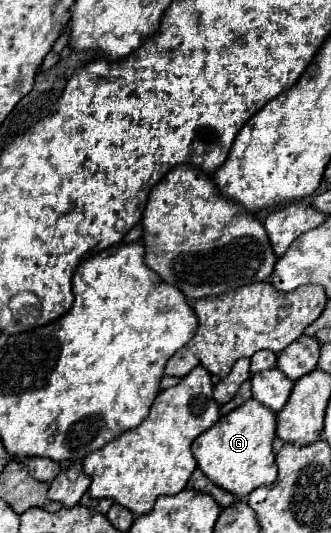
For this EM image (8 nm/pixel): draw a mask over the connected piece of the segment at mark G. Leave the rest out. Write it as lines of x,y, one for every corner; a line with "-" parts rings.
254,398
222,416
210,430
202,432
194,444
192,454
196,456
198,468
220,488
244,498
254,488
272,484
278,478
278,466
272,452
272,440
276,436
276,412
268,410

